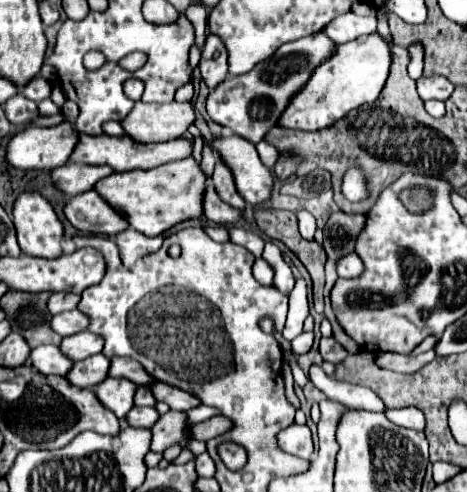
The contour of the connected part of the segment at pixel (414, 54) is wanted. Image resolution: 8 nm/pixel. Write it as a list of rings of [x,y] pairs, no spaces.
[[[408,46],[408,50],[410,50],[408,72],[414,80],[418,80],[422,76],[422,46]]]

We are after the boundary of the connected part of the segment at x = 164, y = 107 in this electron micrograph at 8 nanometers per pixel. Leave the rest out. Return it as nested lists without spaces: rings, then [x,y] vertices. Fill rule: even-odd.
[[[136,102],[134,110],[122,120],[122,126],[128,136],[138,138],[138,142],[168,142],[180,138],[196,120],[192,102],[168,102],[168,104],[144,104]]]

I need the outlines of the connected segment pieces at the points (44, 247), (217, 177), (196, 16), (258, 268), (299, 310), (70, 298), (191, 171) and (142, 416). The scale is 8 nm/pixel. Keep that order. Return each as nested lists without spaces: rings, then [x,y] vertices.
[[[34,190],[22,192],[14,202],[14,226],[24,254],[38,258],[58,258],[64,226],[52,204]]]
[[[216,158],[212,182],[214,182],[214,186],[216,186],[216,192],[220,194],[220,198],[222,198],[226,204],[230,204],[230,206],[234,206],[234,208],[238,208],[238,210],[244,210],[246,202],[244,202],[242,196],[238,194],[238,190],[236,190],[236,186],[234,186],[232,172],[230,172],[230,168],[224,164],[222,158]]]
[[[192,4],[186,10],[186,16],[195,29],[195,42],[202,49],[206,39],[208,13],[201,4]]]
[[[260,258],[256,259],[252,267],[252,273],[260,284],[264,284],[264,286],[270,286],[270,284],[272,284],[274,270],[266,264],[266,260],[260,260]]]
[[[298,278],[294,290],[290,292],[290,310],[284,326],[284,338],[292,342],[298,334],[302,334],[304,320],[308,316],[308,298],[306,298],[306,280]]]
[[[66,292],[52,294],[52,296],[50,296],[50,302],[48,302],[48,310],[50,310],[52,314],[66,312],[66,310],[76,308],[78,302],[80,302],[80,296],[78,296],[78,294],[66,294]]]
[[[186,158],[186,160],[176,160],[176,162],[168,162],[164,166],[158,168],[150,168],[150,170],[132,170],[132,172],[116,172],[108,178],[104,178],[102,182],[98,182],[96,192],[118,212],[122,212],[130,226],[134,230],[142,230],[142,234],[146,236],[160,236],[162,232],[166,232],[168,228],[176,226],[178,222],[190,220],[190,218],[200,218],[204,214],[202,208],[202,198],[204,198],[204,190],[206,190],[206,174],[202,172],[200,164],[194,158]]]
[[[134,406],[126,416],[130,426],[142,426],[142,428],[152,428],[158,422],[158,418],[160,414],[156,408],[140,408],[140,406]]]

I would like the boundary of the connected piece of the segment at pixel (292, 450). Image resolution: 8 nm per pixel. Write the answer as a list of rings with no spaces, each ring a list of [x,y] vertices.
[[[292,424],[292,426],[284,428],[284,430],[280,430],[276,440],[278,440],[278,448],[280,450],[284,450],[286,454],[304,458],[304,460],[308,460],[312,456],[312,452],[314,452],[312,436],[310,436],[310,428],[308,426]]]

